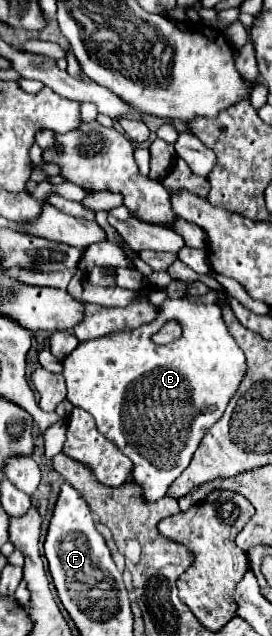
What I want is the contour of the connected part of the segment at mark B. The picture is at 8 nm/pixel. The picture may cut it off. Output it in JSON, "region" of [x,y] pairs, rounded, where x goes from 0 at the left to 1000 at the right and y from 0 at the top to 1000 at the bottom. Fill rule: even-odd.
{"region":[[[618,469],[581,484],[581,498],[551,509],[294,538],[287,547],[228,566],[250,629],[331,648],[360,676],[493,726],[485,758],[522,767],[522,783],[544,789],[596,783],[618,764],[691,736],[735,692],[816,657],[831,635],[904,591],[904,560],[853,535],[816,503],[816,487],[794,478],[713,478],[684,469]],[[625,502],[662,508],[669,528],[625,541],[566,541],[559,525]]]}

